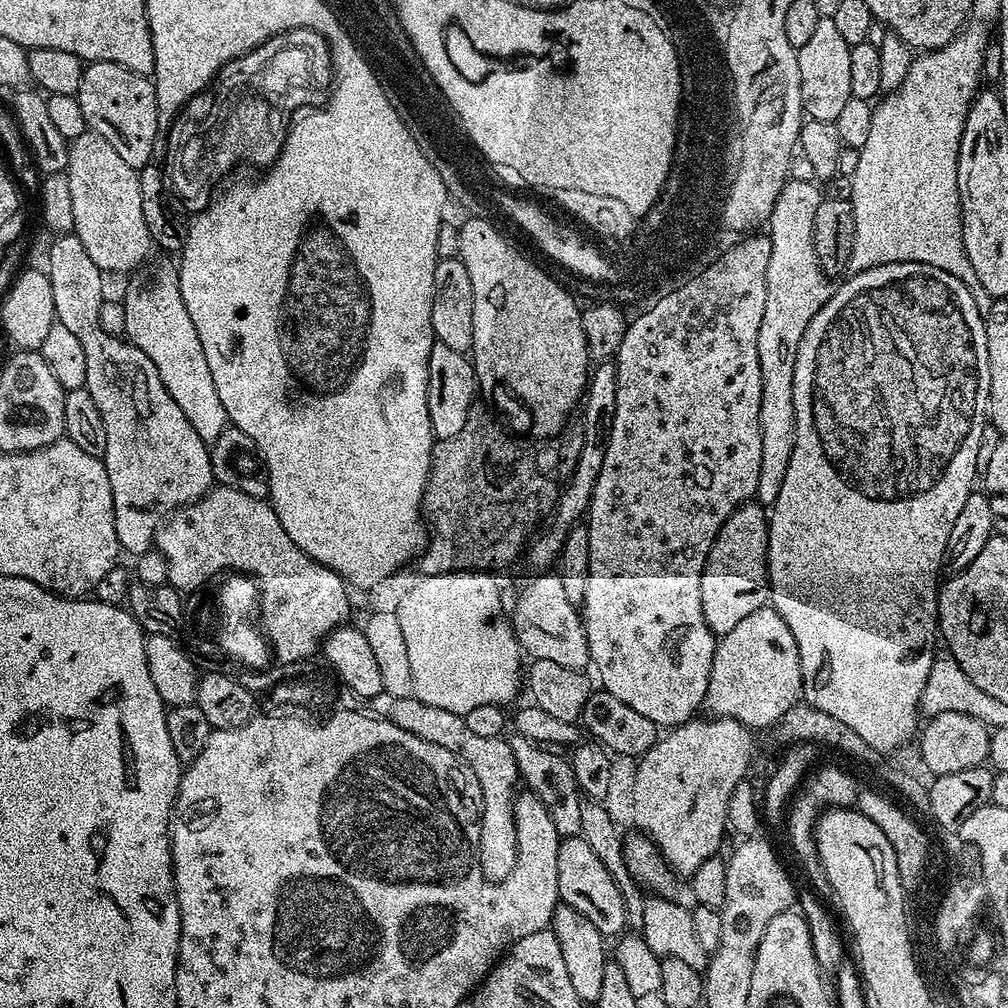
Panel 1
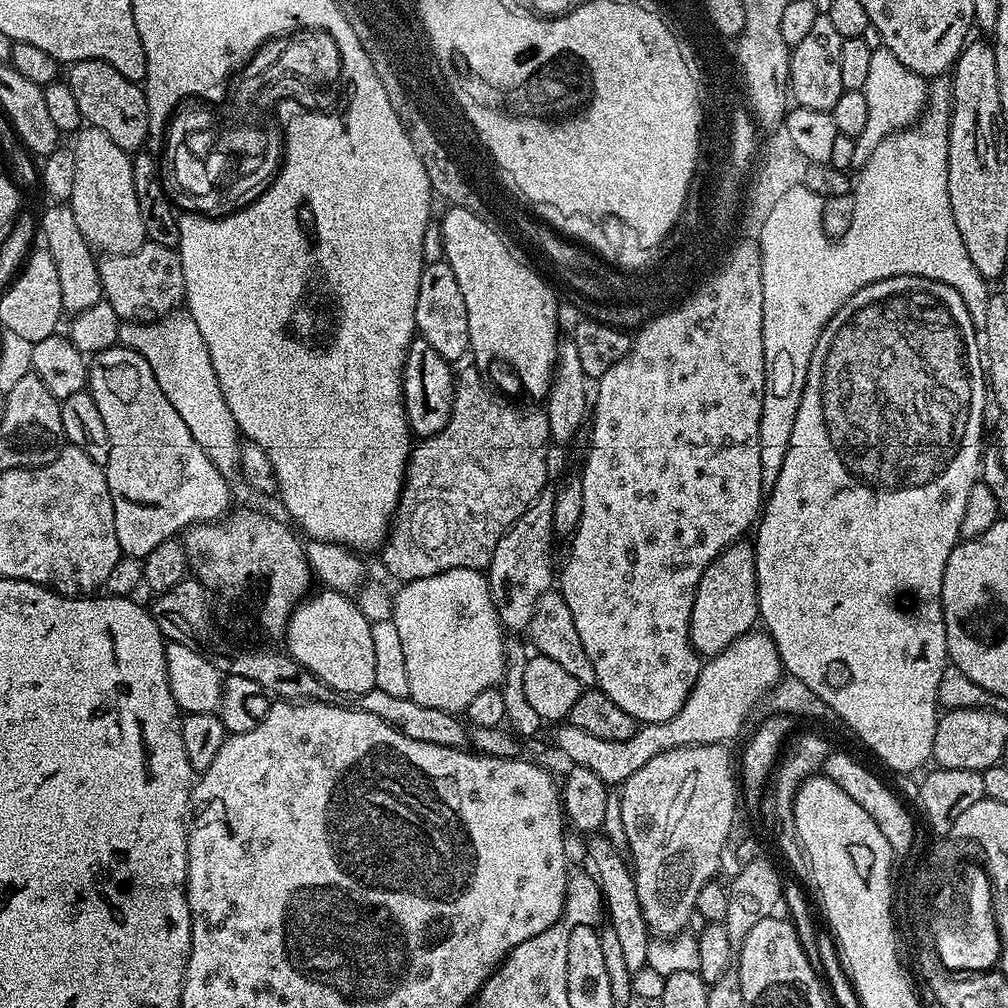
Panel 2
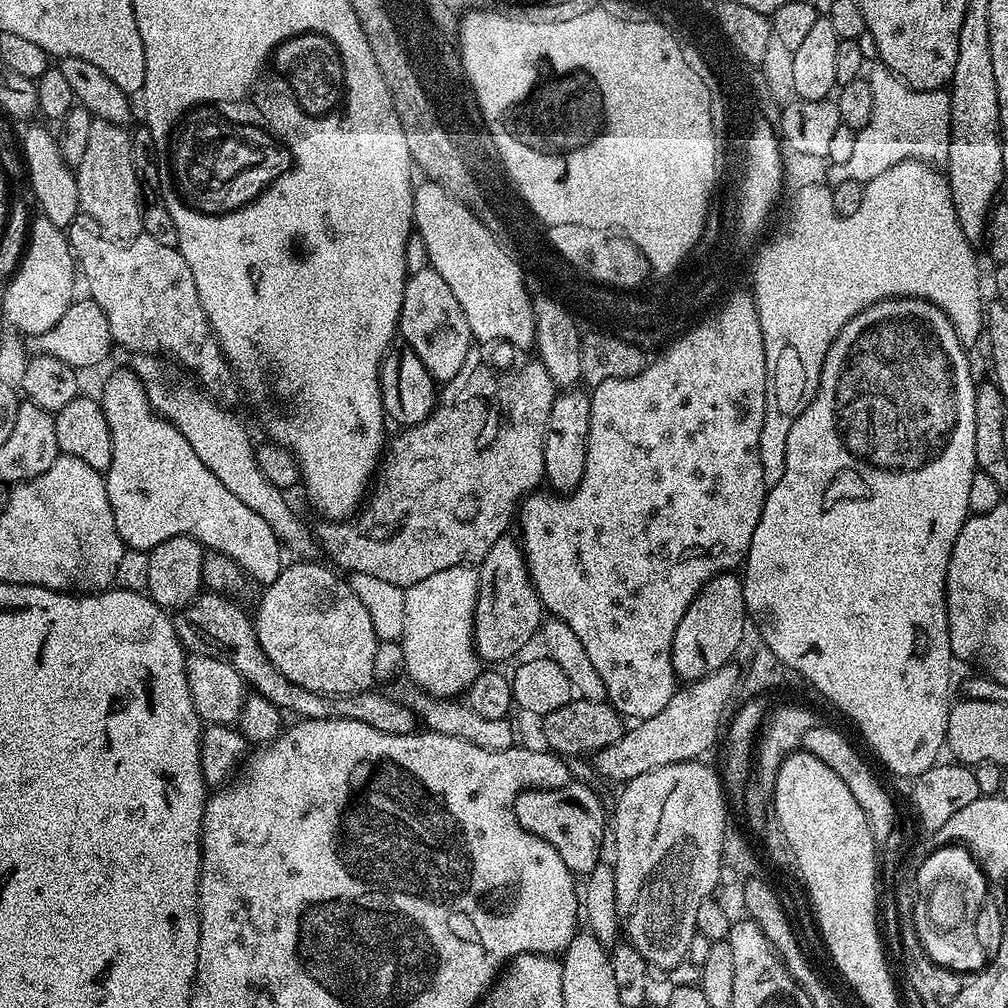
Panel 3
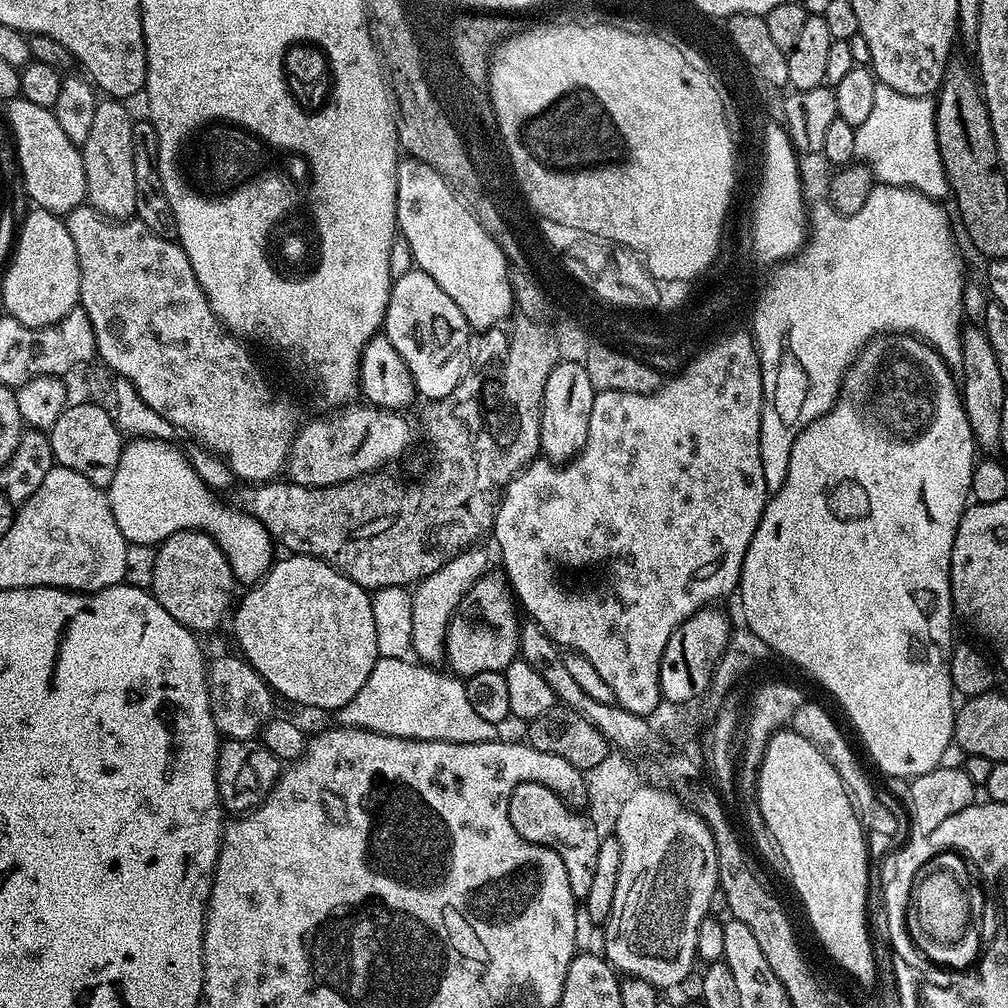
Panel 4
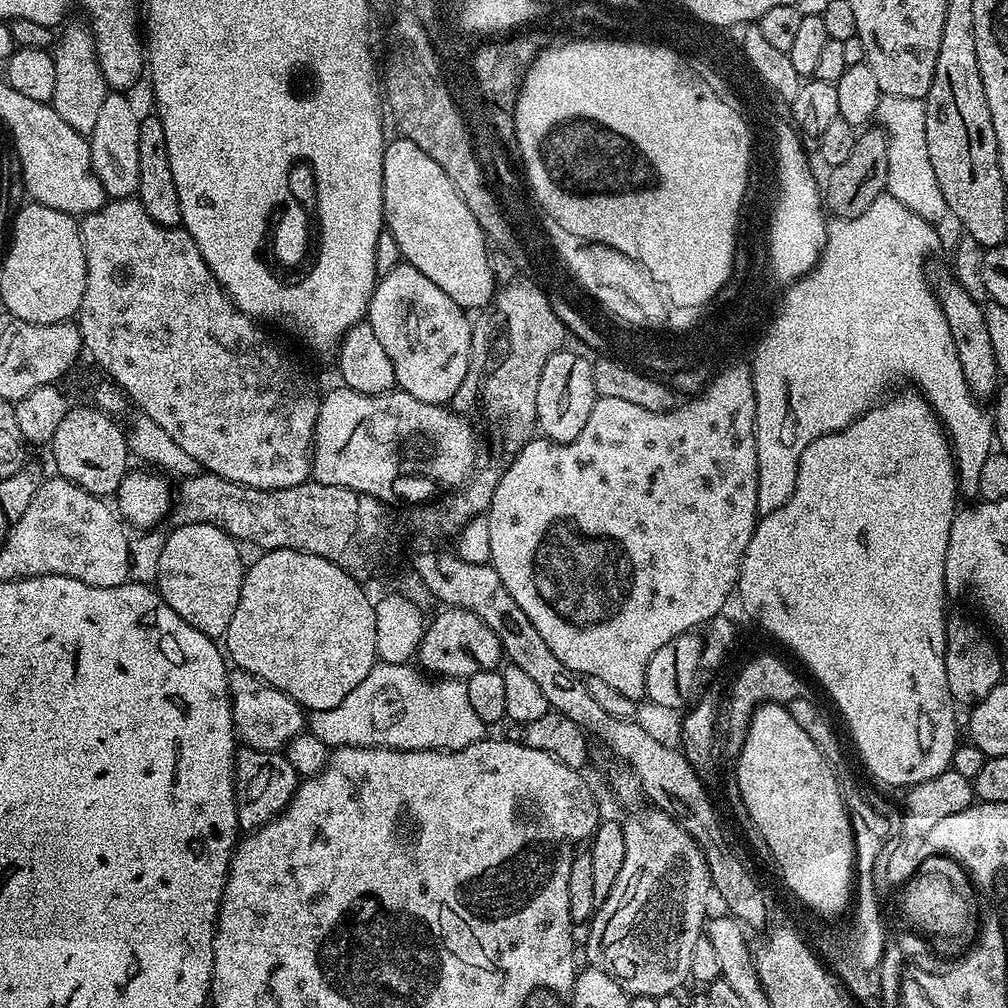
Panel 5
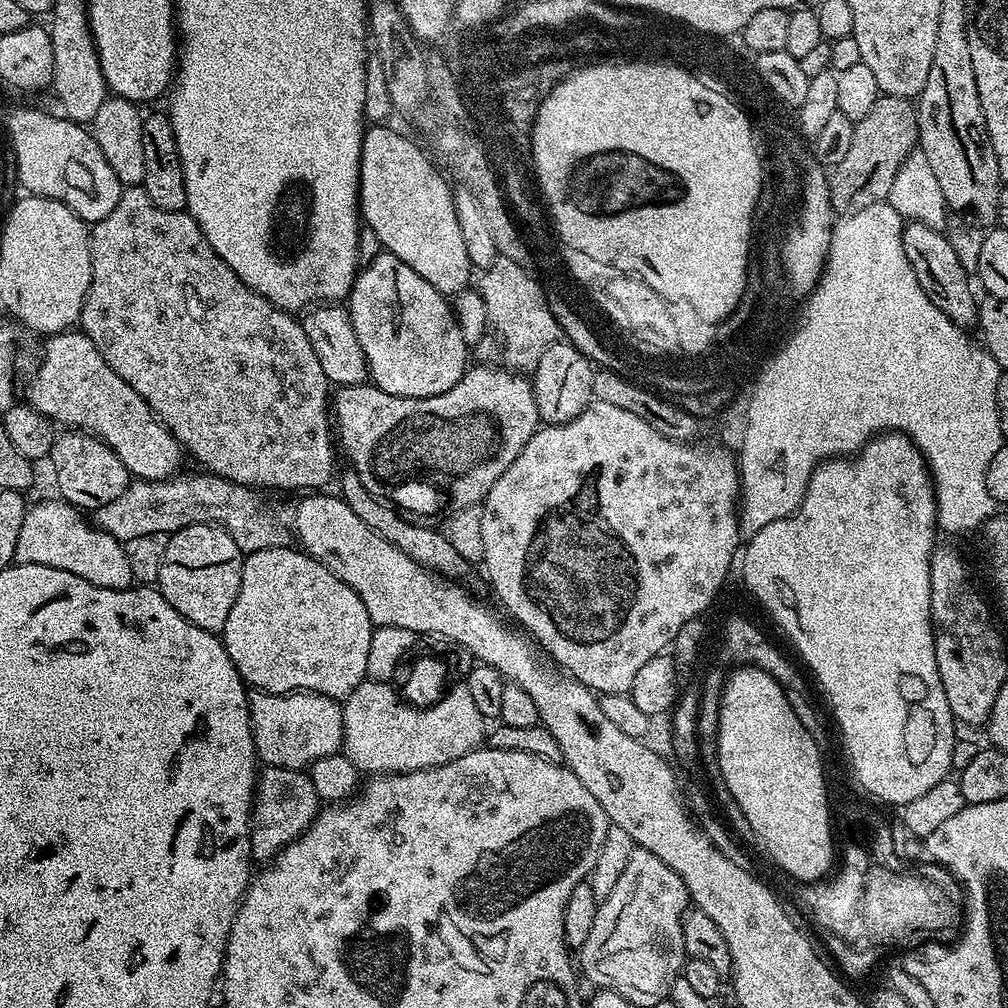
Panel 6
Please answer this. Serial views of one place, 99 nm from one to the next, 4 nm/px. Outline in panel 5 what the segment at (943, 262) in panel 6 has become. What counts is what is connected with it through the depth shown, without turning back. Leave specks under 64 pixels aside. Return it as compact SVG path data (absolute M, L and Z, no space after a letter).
M948 270L937 274L936 284L934 280L934 291L936 299L940 301L942 314L946 318L946 326L950 326L950 338L954 342L954 350L958 354L958 362L966 378L966 386L977 398L995 397L1001 374L994 362L994 345L990 343L990 333L986 327L986 318L981 303L970 298L956 281L953 273Z

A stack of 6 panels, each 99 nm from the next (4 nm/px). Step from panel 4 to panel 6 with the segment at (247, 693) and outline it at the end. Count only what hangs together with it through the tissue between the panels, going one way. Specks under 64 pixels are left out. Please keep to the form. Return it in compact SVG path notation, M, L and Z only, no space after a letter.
M253 691L248 698L252 719L252 737L256 755L273 768L307 769L313 760L334 756L343 742L341 705L316 692L290 692L279 696L273 692Z

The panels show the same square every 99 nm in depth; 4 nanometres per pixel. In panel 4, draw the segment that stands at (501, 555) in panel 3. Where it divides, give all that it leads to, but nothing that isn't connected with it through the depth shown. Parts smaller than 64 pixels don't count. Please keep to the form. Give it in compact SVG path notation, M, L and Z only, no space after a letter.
M489 570L476 579L466 597L467 608L468 620L454 618L448 624L444 650L446 664L453 669L448 668L460 678L483 672L503 672L512 660L517 659L522 627L522 620L516 617L518 601L503 571Z

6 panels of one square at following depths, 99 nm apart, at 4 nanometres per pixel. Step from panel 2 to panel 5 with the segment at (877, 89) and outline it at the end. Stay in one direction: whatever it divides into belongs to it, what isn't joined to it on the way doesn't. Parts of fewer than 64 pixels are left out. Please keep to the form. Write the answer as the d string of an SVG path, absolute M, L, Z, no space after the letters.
M881 95L875 119L888 139L887 150L887 193L897 198L923 220L939 224L949 217L946 200L938 187L926 147L924 103L921 100Z

